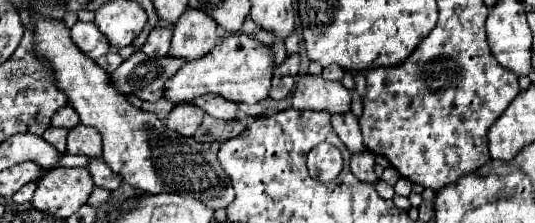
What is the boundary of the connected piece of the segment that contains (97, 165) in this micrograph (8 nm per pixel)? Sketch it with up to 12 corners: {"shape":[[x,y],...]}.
{"shape":[[91,159],[87,171],[97,187],[115,191],[123,181],[101,159]]}

